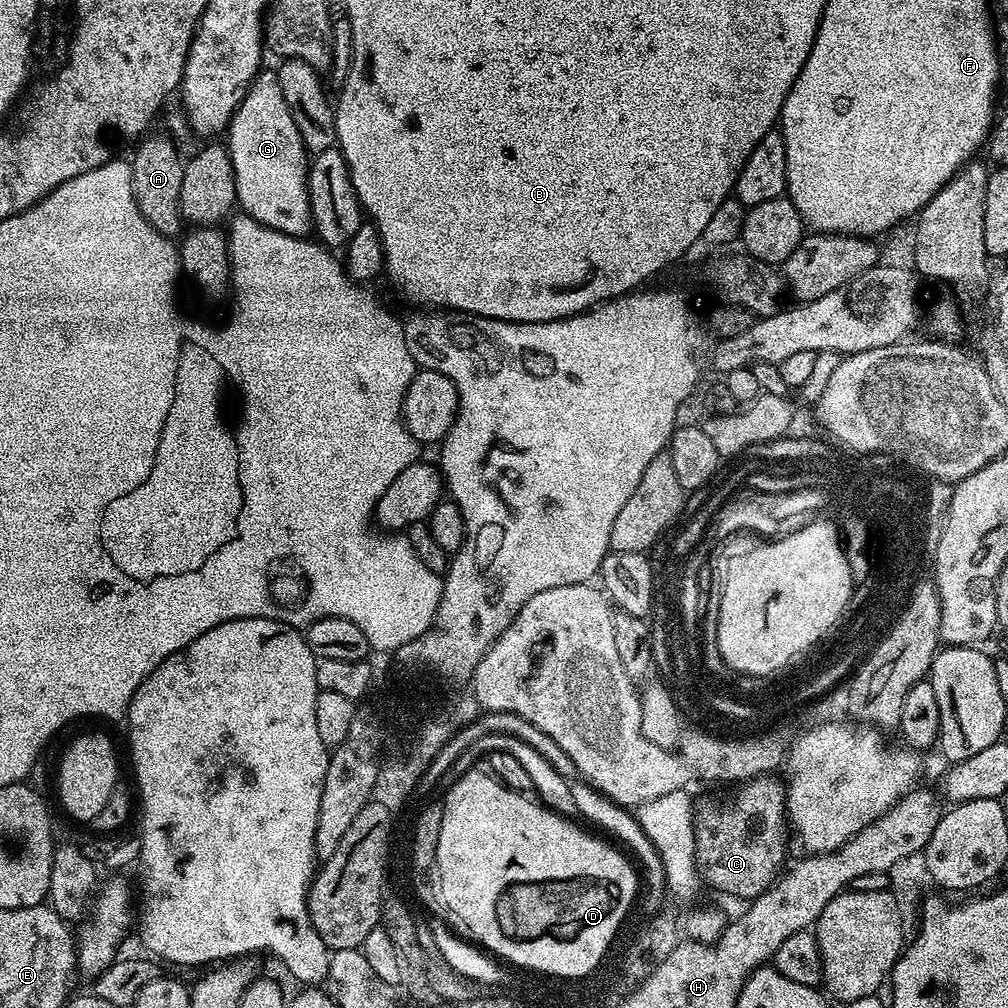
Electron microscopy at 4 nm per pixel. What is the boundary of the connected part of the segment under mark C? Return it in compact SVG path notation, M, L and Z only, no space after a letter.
M765 774L741 783L733 800L704 804L701 808L699 805L694 812L696 866L703 883L743 902L751 902L764 893L785 867L786 788L781 781L779 784L772 779L776 778Z

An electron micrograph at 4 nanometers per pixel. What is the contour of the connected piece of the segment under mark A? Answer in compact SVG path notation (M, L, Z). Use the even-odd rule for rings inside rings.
M148 134L135 145L137 146L136 153L130 156L132 189L134 202L138 202L138 210L142 210L142 218L146 218L146 222L150 222L150 226L154 226L154 230L158 230L163 236L176 238L182 232L180 195L182 194L185 157L180 156L175 142L171 140L173 137L168 136Z

